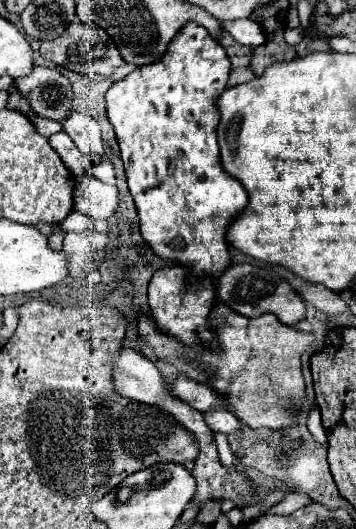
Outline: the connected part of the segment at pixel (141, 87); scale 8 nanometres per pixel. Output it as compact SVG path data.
M186 23L184 27L180 27L180 31L176 33L176 37L170 41L164 57L152 65L142 65L136 67L130 75L126 75L124 79L118 79L112 83L112 87L106 91L106 115L114 127L118 145L120 145L120 153L122 153L122 161L126 167L126 177L128 177L128 187L130 193L136 201L136 209L140 215L140 231L142 237L146 239L146 243L150 243L150 247L154 249L154 253L162 259L174 261L178 265L184 265L192 271L190 277L194 279L202 279L208 277L210 271L210 279L218 279L224 269L230 265L230 255L228 255L228 243L226 243L226 229L232 223L232 217L236 217L248 203L248 195L244 191L244 187L240 185L240 181L236 181L232 175L228 175L222 165L220 165L220 149L218 149L218 141L216 141L216 127L218 127L218 109L216 109L216 97L218 93L222 93L222 89L226 89L228 83L228 75L230 75L230 59L226 55L226 49L222 47L222 43L218 43L202 25L198 23Z

